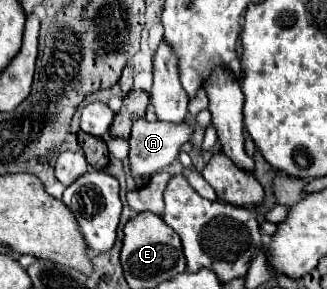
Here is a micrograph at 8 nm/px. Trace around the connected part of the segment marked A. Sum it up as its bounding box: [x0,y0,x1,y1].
[129,119,195,183]

